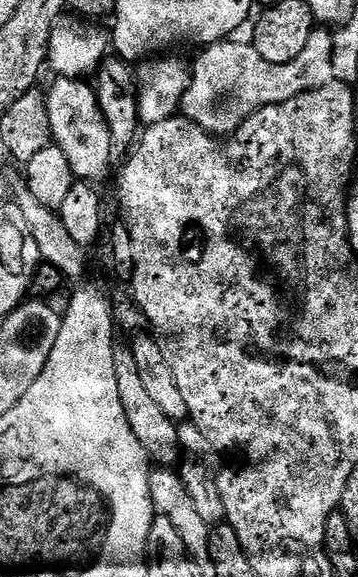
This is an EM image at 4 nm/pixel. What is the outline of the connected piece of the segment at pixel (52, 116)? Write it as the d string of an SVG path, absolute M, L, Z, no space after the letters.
M58 79L51 87L50 94L44 97L46 108L46 129L52 140L53 148L62 153L69 172L82 183L94 183L106 173L108 141L104 118L96 104L96 97L78 79Z

